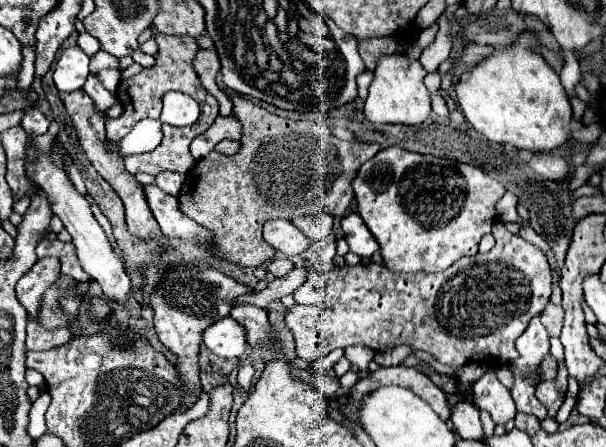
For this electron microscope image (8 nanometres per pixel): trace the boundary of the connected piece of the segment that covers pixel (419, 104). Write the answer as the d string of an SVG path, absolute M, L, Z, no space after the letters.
M404 53L384 55L378 59L374 69L374 79L368 89L364 115L372 123L402 123L420 125L430 113L430 93L424 87L426 71L420 61L412 61Z

